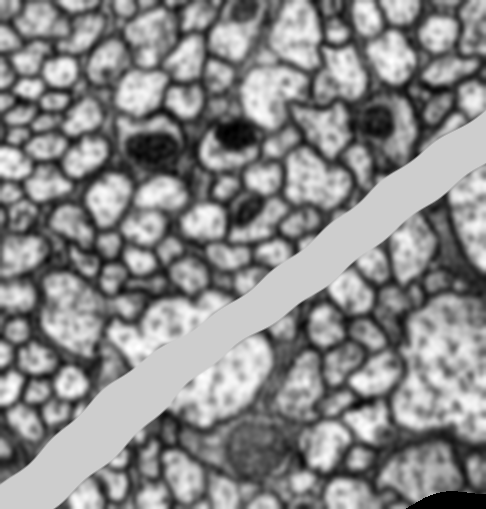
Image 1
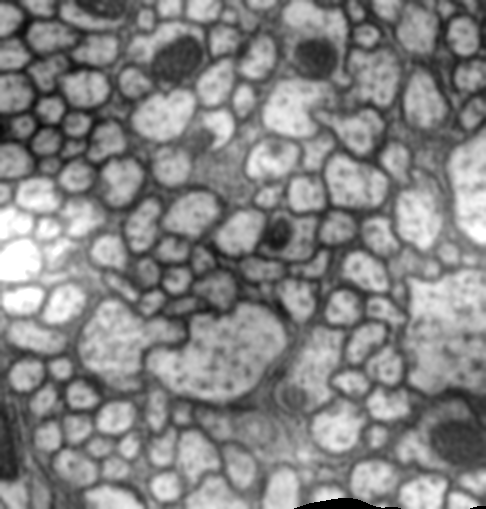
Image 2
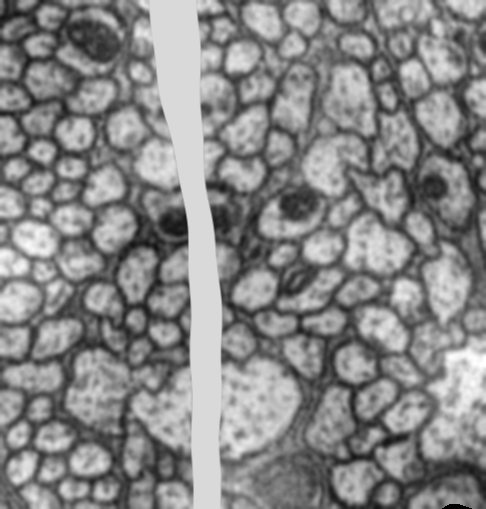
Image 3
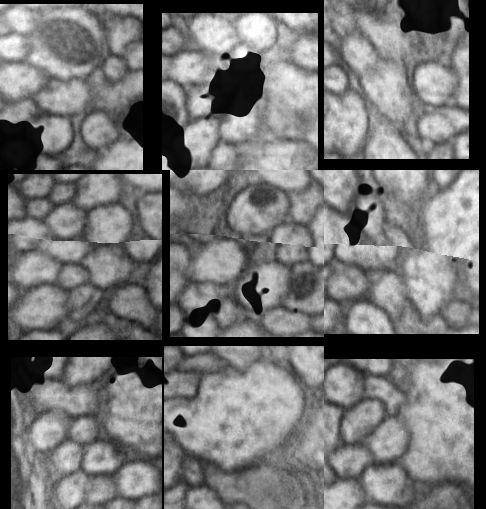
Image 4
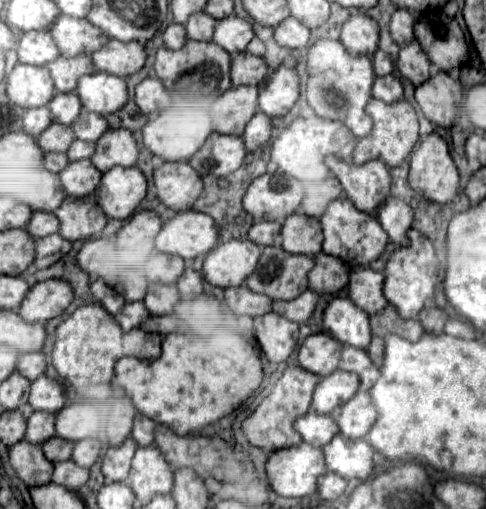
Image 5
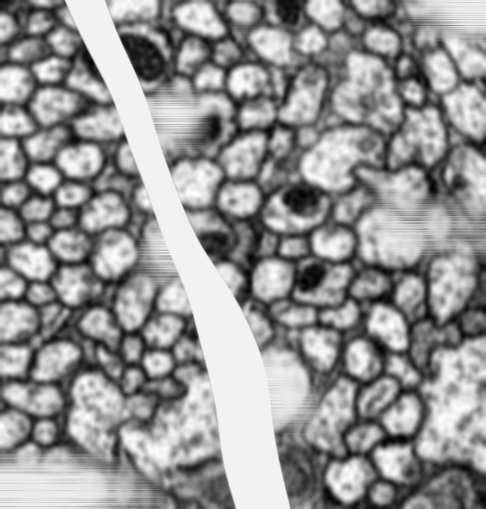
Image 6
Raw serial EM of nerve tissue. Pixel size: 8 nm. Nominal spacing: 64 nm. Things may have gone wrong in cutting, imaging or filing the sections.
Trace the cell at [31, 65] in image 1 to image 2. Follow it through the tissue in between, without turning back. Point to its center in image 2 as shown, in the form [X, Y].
[42, 72]

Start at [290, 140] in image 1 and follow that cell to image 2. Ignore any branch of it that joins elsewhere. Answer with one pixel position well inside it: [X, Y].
[324, 143]

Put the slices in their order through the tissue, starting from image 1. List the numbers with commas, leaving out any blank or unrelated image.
1, 3, 6, 4, 5, 2

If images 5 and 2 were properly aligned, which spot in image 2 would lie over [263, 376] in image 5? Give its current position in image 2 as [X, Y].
[293, 339]

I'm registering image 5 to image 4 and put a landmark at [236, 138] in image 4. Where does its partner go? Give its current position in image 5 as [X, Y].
[277, 111]

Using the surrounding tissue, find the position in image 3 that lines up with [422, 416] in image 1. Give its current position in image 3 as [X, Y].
[452, 453]

